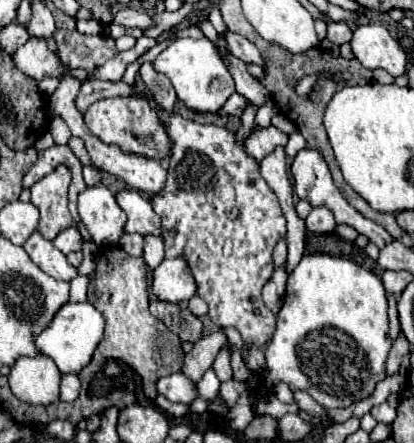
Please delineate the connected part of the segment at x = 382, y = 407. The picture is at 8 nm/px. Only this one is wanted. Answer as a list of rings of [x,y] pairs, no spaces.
[[[387,402],[385,404],[379,404],[379,406],[373,406],[369,410],[369,414],[377,420],[377,422],[385,422],[385,424],[391,424],[395,418],[397,418],[397,410],[391,408]]]

